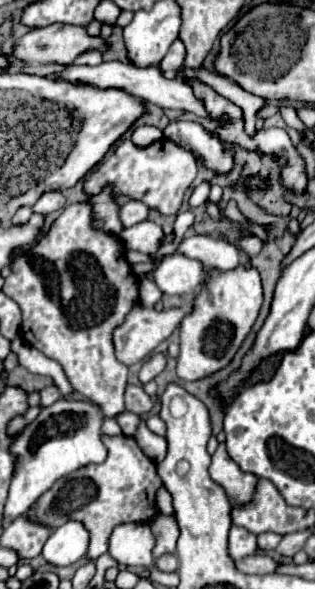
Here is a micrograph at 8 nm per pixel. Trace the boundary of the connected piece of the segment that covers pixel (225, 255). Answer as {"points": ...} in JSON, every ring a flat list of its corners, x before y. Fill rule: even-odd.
{"points":[[192,236,178,244,178,252,200,260,206,268,218,268,218,272,228,272,230,268,238,268,240,256,238,248,230,240,214,240,210,236]]}

